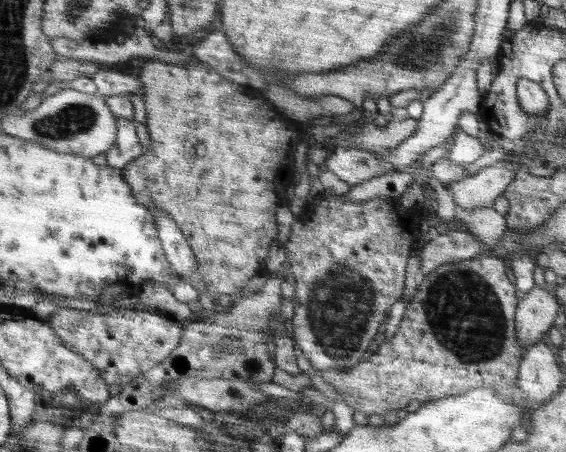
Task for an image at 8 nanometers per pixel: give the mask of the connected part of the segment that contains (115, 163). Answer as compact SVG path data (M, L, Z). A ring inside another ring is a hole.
M119 118L120 133L115 146L107 153L107 162L114 168L125 169L131 162L144 155L145 147L138 138L138 128L134 120Z

